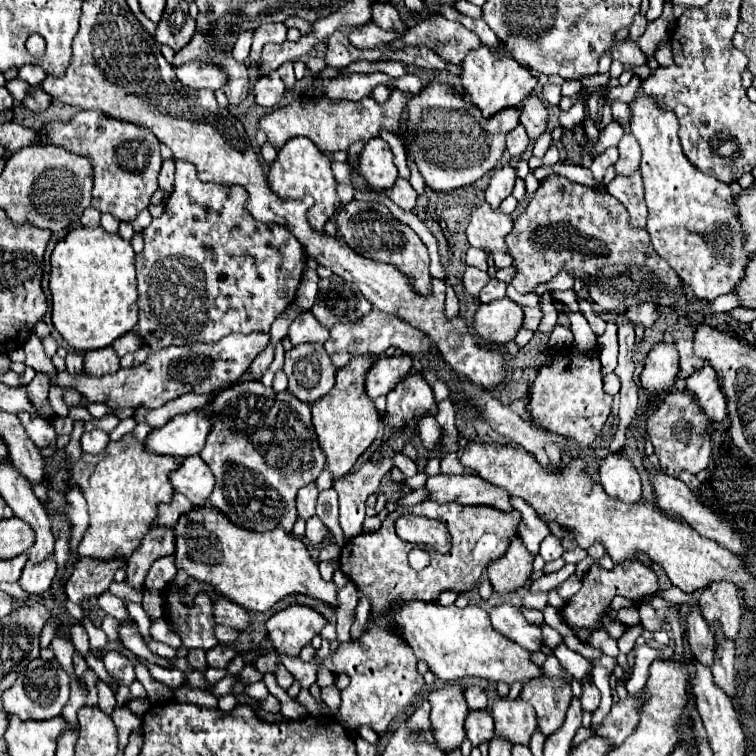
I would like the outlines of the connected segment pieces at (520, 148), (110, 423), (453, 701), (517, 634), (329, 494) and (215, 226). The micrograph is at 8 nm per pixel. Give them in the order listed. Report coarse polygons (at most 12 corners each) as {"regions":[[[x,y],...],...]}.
{"regions":[[[524,126],[506,136],[508,152],[522,156],[530,146],[530,136]],[[114,414],[92,418],[86,422],[86,430],[100,428],[112,432],[118,418]],[[462,686],[432,690],[430,724],[442,752],[460,748],[468,706]],[[496,606],[492,626],[530,652],[542,646],[542,624],[520,608]],[[334,488],[318,494],[316,514],[332,530],[342,548],[346,538],[338,524],[338,494]],[[176,162],[136,256],[138,334],[270,332],[306,250]]]}

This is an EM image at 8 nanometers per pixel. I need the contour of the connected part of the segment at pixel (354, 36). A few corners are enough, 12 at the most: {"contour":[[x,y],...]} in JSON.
{"contour":[[374,22],[352,30],[356,48],[378,48],[396,40],[398,30],[382,30]]}

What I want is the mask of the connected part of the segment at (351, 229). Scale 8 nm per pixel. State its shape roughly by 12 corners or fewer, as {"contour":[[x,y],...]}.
{"contour":[[352,200],[336,228],[356,254],[432,292],[428,250],[384,204]]}

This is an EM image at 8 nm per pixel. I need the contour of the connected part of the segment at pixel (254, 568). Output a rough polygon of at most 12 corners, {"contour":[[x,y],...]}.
{"contour":[[206,504],[174,526],[176,568],[246,610],[302,592],[336,606],[302,540]]}

